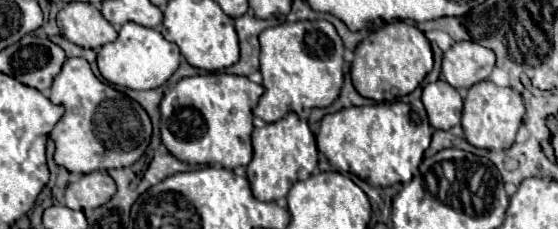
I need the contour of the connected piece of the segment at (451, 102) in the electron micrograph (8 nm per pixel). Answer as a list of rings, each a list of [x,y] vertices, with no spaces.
[[[438,79],[436,83],[424,85],[424,89],[422,89],[422,103],[426,107],[430,125],[434,129],[448,131],[454,125],[460,125],[462,97],[444,79]]]

